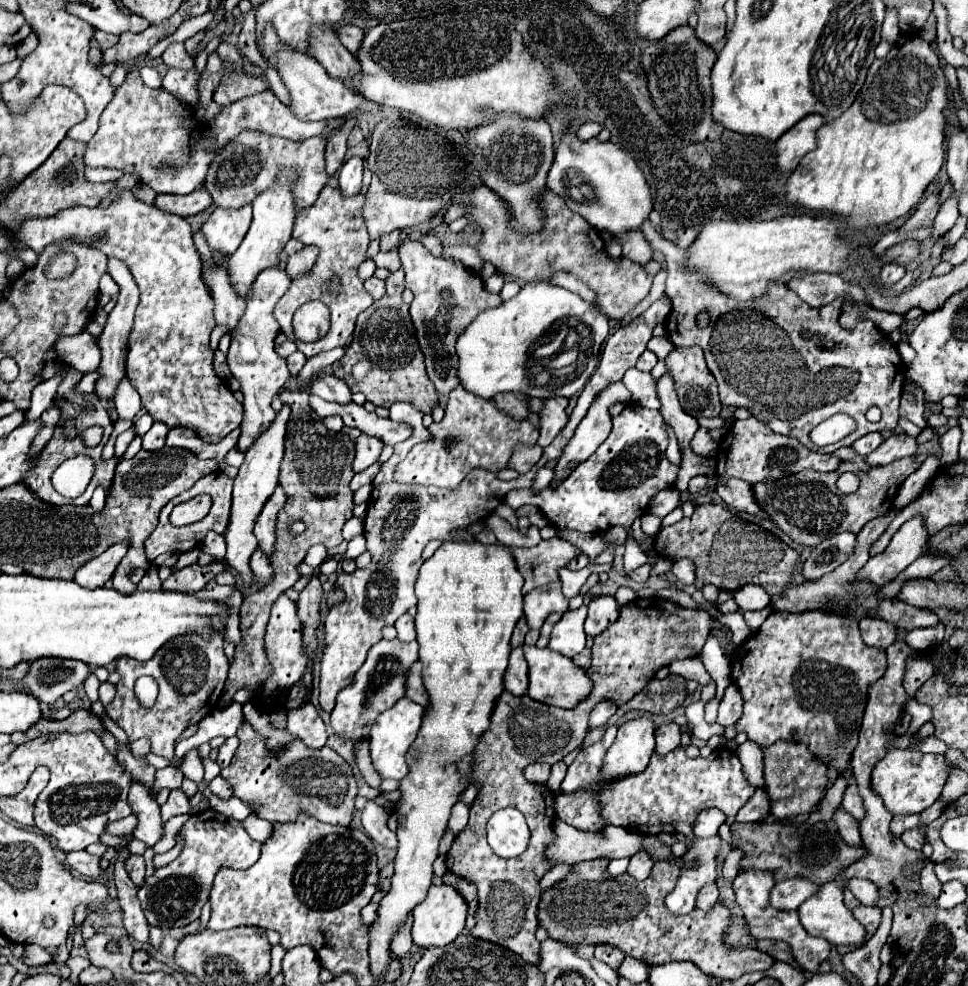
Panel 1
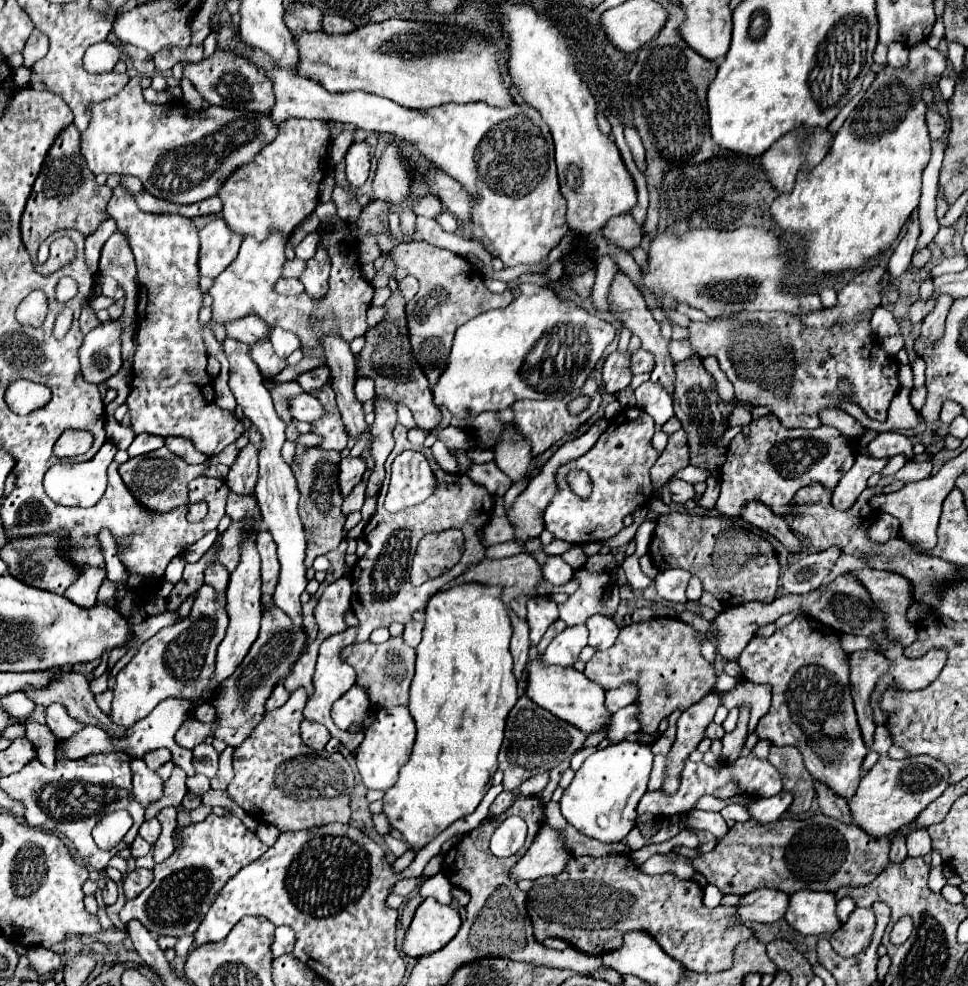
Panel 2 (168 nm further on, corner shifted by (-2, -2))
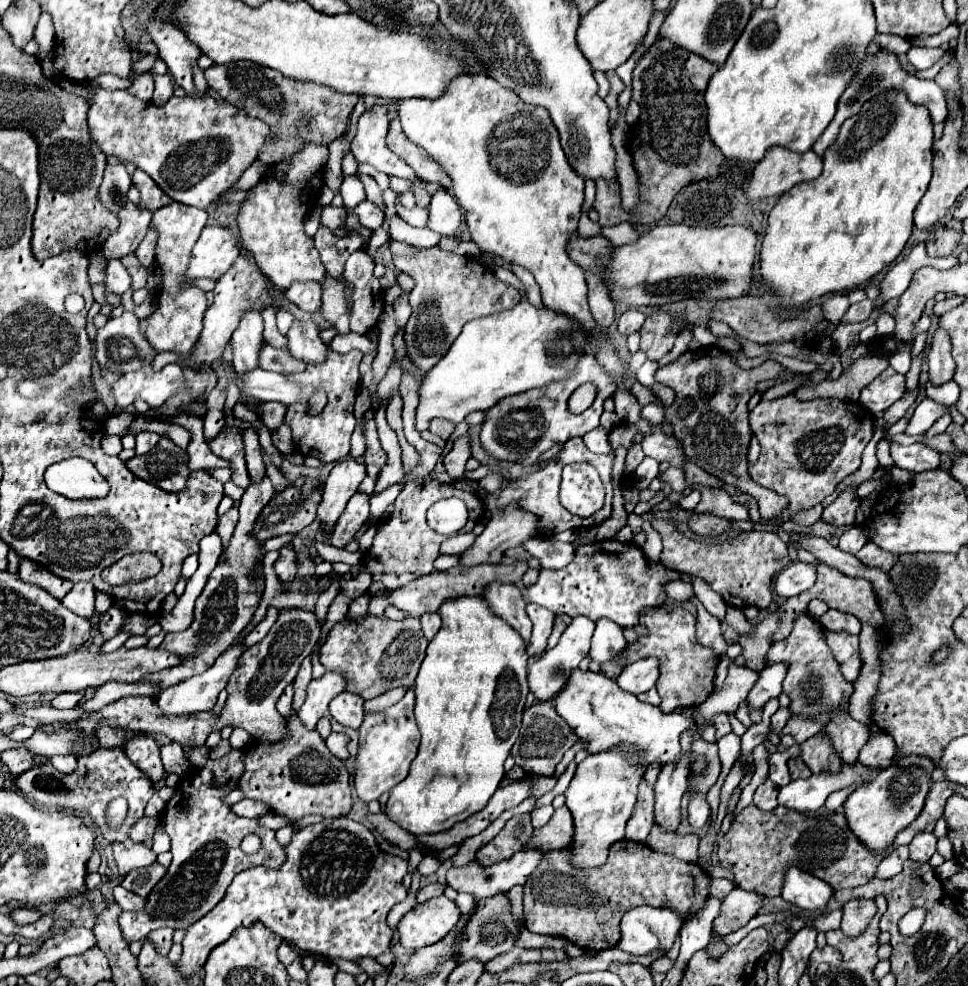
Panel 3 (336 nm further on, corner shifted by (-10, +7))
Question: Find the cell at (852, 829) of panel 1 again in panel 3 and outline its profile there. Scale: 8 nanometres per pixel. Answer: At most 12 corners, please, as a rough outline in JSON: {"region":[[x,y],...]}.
{"region":[[823,732],[803,744],[783,736],[785,746],[799,746],[813,774],[839,774],[841,758]]}

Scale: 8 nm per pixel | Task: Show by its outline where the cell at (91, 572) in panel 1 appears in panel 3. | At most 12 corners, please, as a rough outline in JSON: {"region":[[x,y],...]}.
{"region":[[77,582],[61,600],[71,612],[95,614],[95,586]]}

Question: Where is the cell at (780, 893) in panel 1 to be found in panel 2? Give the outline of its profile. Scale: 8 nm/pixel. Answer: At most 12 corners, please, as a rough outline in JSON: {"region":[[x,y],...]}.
{"region":[[755,889],[735,905],[737,923],[783,919],[789,895]]}

